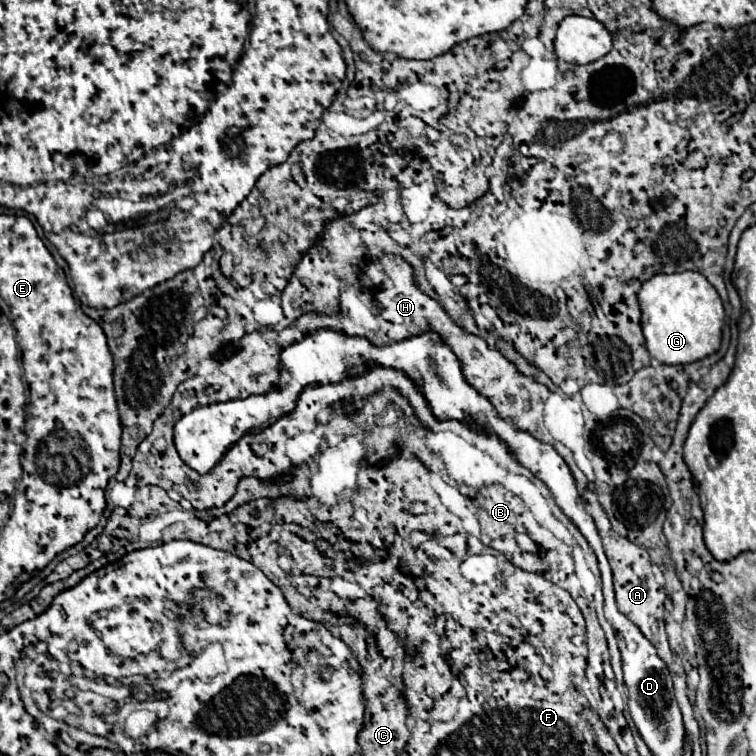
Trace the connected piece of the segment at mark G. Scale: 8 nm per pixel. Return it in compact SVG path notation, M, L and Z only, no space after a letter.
M699 271L653 275L639 291L639 305L645 346L659 363L693 363L719 349L725 317L723 303L715 287Z

